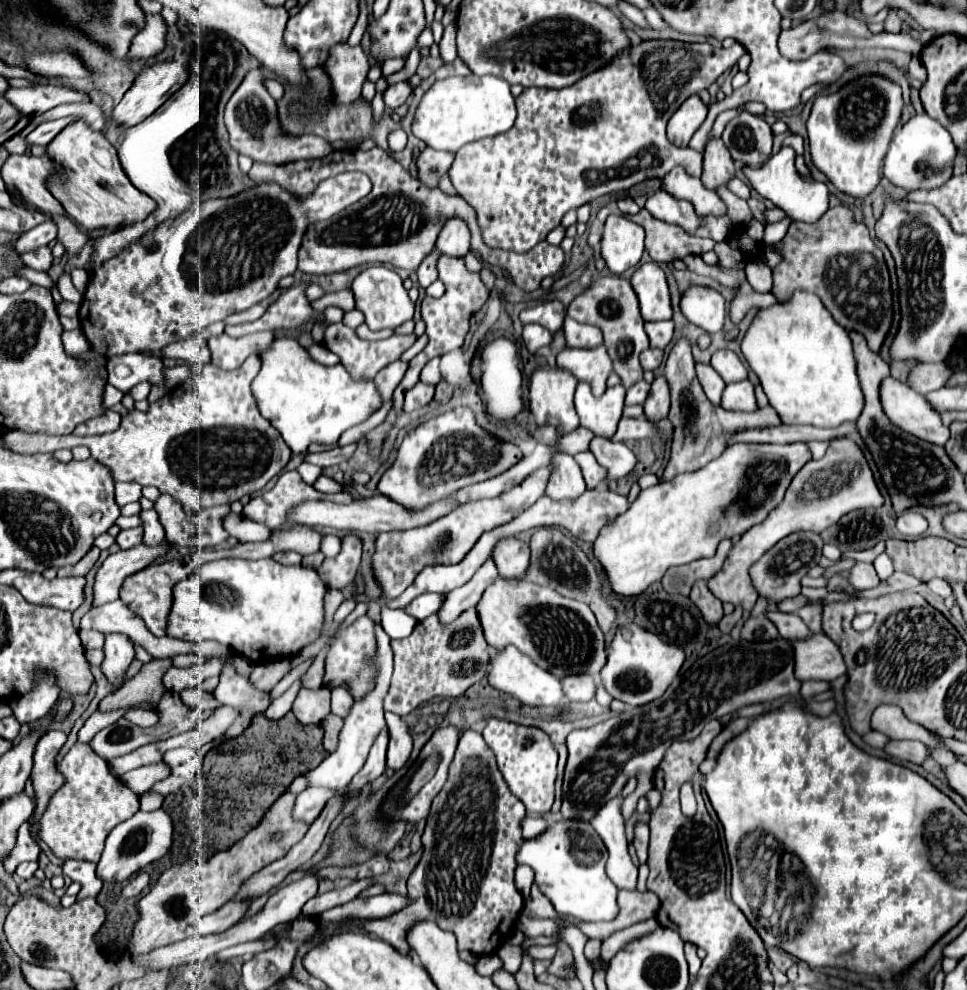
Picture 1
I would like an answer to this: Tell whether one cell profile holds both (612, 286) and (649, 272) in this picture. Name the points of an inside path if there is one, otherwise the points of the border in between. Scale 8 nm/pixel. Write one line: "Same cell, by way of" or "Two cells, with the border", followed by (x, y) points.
Two cells, with the border (630, 280), (631, 286), (634, 288), (634, 291), (638, 296), (640, 313), (642, 314), (642, 317), (644, 318), (645, 322)

